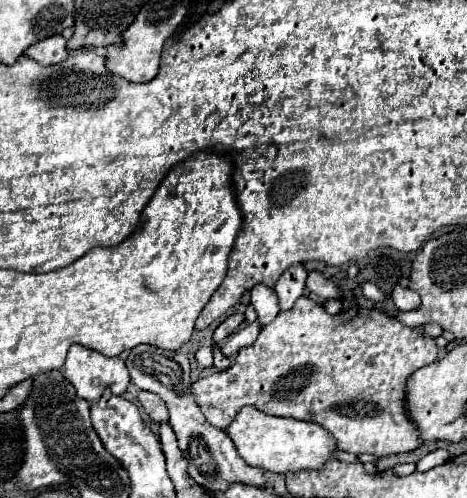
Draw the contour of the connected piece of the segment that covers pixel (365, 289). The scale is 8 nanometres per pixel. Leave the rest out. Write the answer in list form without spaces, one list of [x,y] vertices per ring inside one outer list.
[[[364,282],[364,284],[360,284],[360,288],[362,288],[362,296],[364,296],[364,298],[368,298],[368,300],[372,300],[372,302],[384,300],[382,290],[380,290],[378,286],[374,286],[372,282]]]

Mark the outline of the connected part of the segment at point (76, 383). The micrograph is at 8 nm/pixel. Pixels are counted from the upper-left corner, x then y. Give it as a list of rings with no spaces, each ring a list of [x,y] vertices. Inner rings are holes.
[[[72,344],[64,364],[64,376],[72,382],[78,396],[92,402],[106,388],[122,394],[130,382],[126,364],[116,356],[108,358],[92,348]]]

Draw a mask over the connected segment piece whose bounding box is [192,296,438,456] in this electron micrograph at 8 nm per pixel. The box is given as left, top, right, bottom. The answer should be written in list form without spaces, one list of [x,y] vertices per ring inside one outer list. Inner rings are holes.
[[[300,296],[290,310],[278,312],[270,324],[262,326],[256,342],[242,348],[228,370],[198,378],[192,384],[192,392],[206,420],[220,430],[226,430],[244,406],[254,406],[270,416],[320,424],[336,436],[336,442],[344,452],[388,456],[396,452],[412,452],[420,446],[418,432],[410,428],[402,408],[404,382],[414,370],[434,362],[436,354],[438,348],[434,338],[420,336],[380,310],[352,308],[348,312],[328,314],[322,304]]]

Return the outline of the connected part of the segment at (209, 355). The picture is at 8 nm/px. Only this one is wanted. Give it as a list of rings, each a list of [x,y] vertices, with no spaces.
[[[212,345],[209,347],[202,347],[195,354],[195,359],[198,362],[198,365],[203,368],[210,368],[213,365],[213,349]]]

